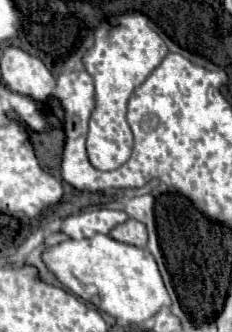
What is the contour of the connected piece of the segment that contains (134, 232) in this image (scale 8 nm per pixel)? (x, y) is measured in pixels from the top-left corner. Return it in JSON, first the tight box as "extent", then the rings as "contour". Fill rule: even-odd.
{"extent":[110,218,148,248],"contour":[[[134,218],[126,220],[122,226],[116,226],[110,232],[110,236],[114,240],[126,242],[126,244],[134,244],[138,248],[146,248],[146,244],[148,244],[148,228],[146,228],[146,224],[134,220]]]}

